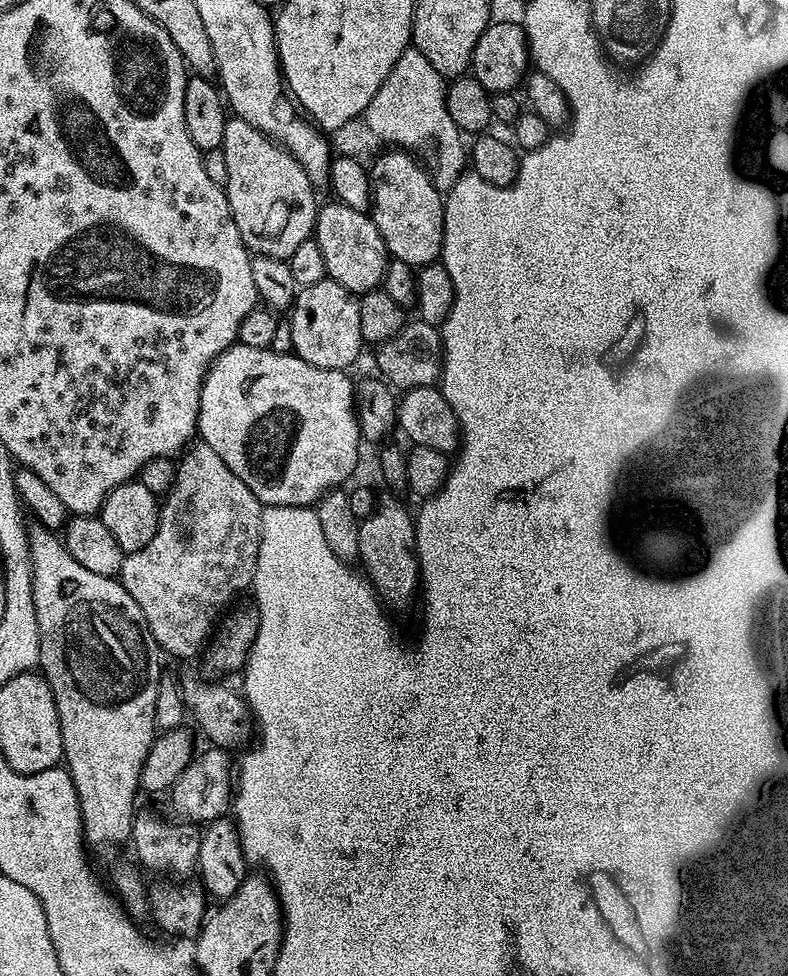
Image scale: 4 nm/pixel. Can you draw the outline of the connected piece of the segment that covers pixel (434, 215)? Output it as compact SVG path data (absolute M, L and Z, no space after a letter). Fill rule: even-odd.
M404 150L388 151L392 152L381 151L372 161L377 160L367 169L372 221L376 223L378 234L384 240L387 255L391 259L411 266L428 265L442 252L445 201L415 155Z

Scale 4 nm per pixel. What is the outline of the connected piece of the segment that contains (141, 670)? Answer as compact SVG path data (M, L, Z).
M48 530L33 531L29 535L30 550L32 551L32 589L34 590L34 606L38 614L38 630L40 631L40 663L39 671L45 680L48 681L52 696L56 700L56 709L60 719L60 729L62 730L62 742L64 743L64 759L68 772L72 775L72 781L76 787L76 793L80 799L80 816L84 820L84 838L87 847L100 860L112 862L117 859L120 847L129 843L132 835L133 815L137 811L136 792L141 791L140 775L142 774L143 763L146 762L148 751L151 750L153 740L158 735L158 729L155 723L155 704L152 702L152 696L158 698L159 684L162 677L160 671L161 653L156 647L155 640L152 639L146 618L130 598L130 594L120 583L119 579L102 574L94 574L94 570L86 570L82 562L78 562L67 548L64 547L61 537L53 534Z

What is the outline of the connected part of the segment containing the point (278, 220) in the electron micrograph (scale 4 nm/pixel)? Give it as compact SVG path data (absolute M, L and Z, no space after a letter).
M239 118L229 119L219 148L224 152L226 160L227 177L223 189L228 195L228 205L238 226L238 234L242 234L242 242L248 247L249 253L269 256L275 260L288 260L292 244L296 248L302 247L307 240L309 243L314 232L318 203L312 197L314 185L311 178L285 148L262 135L257 128L250 126L250 122Z

